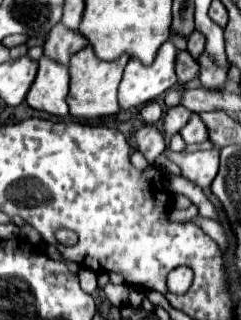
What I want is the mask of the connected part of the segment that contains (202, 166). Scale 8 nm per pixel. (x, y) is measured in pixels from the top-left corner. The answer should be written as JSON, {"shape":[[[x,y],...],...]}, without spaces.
{"shape":[[[219,149],[209,151],[195,151],[195,153],[171,153],[167,151],[167,157],[179,165],[181,177],[187,181],[199,185],[201,189],[207,189],[211,181],[215,179],[215,173],[219,171]]]}

